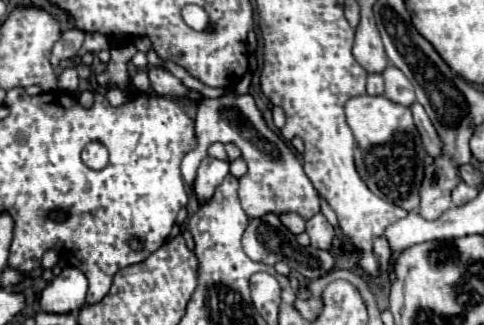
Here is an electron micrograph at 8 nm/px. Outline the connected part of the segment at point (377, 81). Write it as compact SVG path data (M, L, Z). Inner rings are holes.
M380 73L368 75L368 95L382 95L384 93L384 79Z

